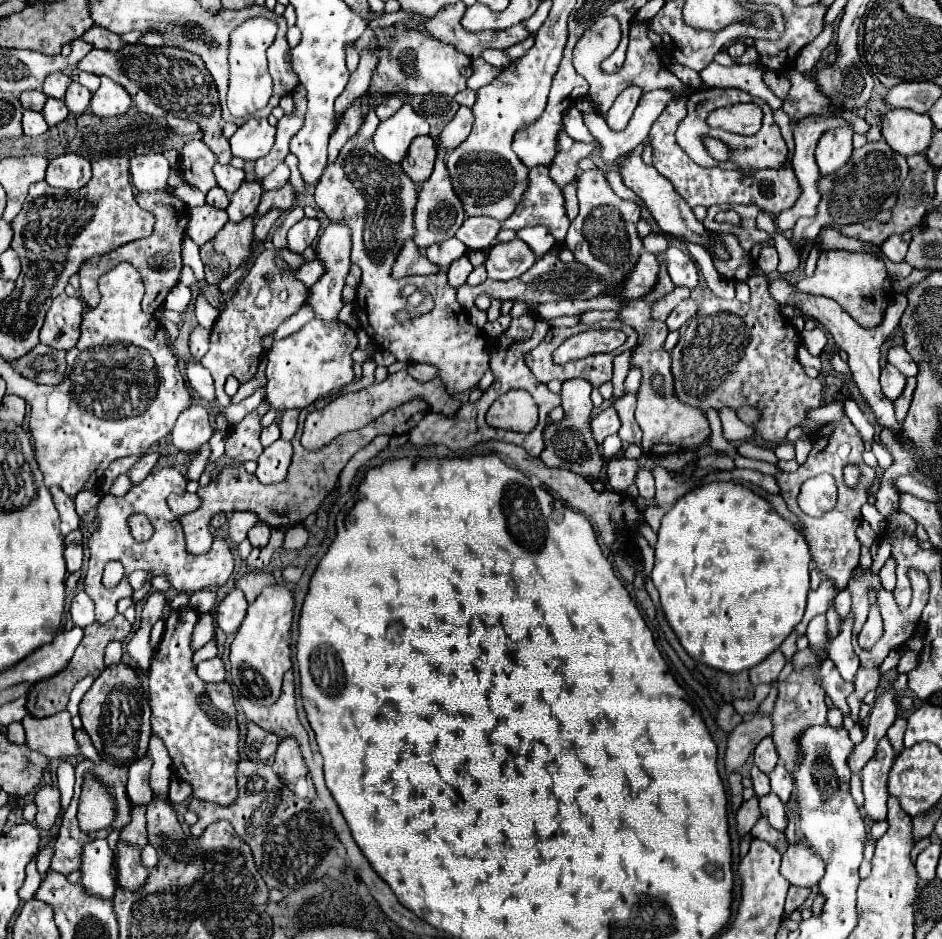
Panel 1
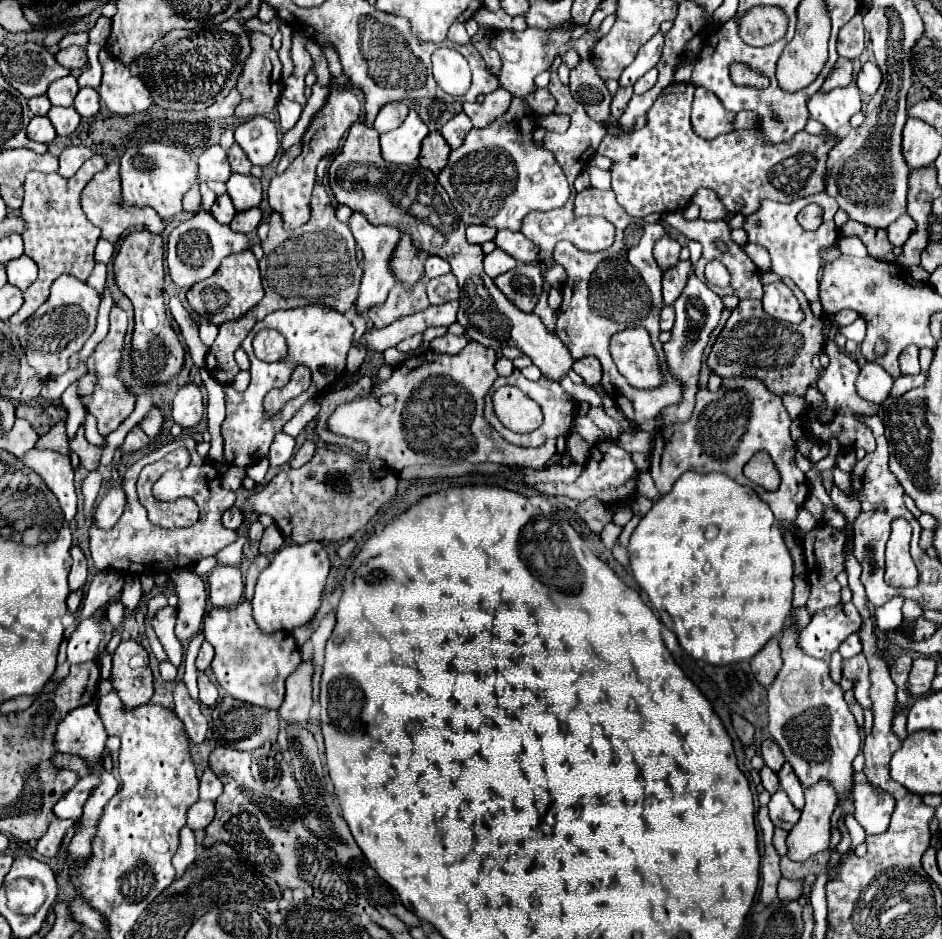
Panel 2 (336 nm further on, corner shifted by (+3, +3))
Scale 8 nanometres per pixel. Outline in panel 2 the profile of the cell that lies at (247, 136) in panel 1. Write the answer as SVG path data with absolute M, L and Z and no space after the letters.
M253 117L235 129L235 143L253 165L269 165L279 151L279 133L271 119Z

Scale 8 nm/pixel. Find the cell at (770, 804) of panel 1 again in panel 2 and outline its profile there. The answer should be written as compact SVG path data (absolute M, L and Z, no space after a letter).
M783 789L771 795L769 801L769 817L775 827L781 827L785 831L791 831L791 827L799 821L799 811L791 805L789 797L785 795Z

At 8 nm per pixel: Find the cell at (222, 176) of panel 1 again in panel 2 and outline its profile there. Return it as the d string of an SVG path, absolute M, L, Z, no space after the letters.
M233 173L227 181L227 193L237 211L257 207L261 201L261 181L253 175Z

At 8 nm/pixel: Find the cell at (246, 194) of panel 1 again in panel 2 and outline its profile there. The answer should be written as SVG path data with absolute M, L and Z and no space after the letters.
M253 207L253 209L237 213L237 217L233 217L233 221L229 223L229 227L233 231L239 231L239 233L249 233L249 231L257 229L259 221L261 221L261 209Z

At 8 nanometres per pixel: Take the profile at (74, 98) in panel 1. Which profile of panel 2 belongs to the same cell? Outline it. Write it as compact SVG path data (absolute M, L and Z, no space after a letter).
M91 87L79 89L73 107L81 117L93 117L99 111L99 95L97 95L97 91L91 89Z

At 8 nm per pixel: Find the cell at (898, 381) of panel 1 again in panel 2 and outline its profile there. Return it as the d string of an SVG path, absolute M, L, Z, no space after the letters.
M867 363L857 377L857 393L873 403L883 403L893 387L893 377L877 363Z

